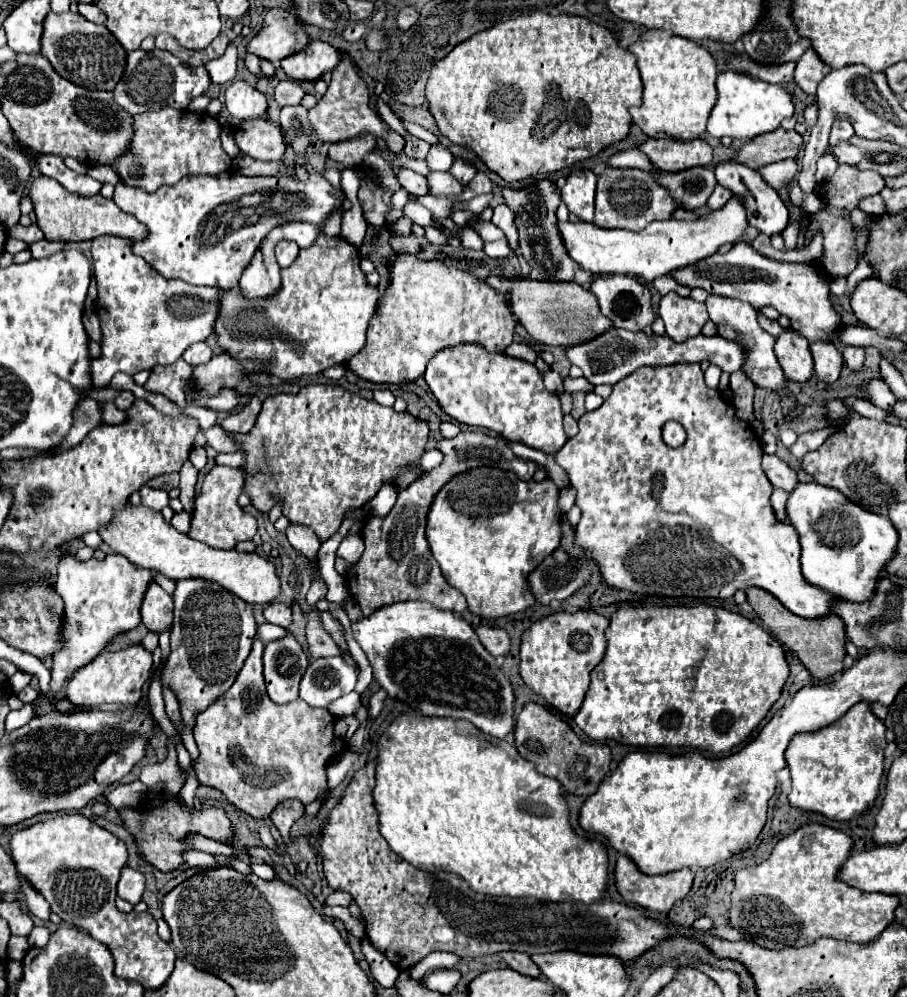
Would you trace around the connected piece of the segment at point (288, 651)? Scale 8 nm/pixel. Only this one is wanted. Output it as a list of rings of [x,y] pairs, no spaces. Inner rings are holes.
[[[291,634],[265,646],[263,666],[269,698],[275,704],[297,700],[299,682],[307,668],[307,656]]]

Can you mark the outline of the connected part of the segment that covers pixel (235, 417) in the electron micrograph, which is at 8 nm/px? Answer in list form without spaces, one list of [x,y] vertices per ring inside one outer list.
[[[251,398],[251,402],[249,402],[245,408],[241,408],[241,410],[237,410],[237,412],[225,416],[225,418],[219,422],[219,426],[221,426],[225,432],[231,432],[231,434],[251,432],[253,424],[255,424],[255,420],[257,420],[257,416],[259,416],[259,412],[261,412],[261,400],[259,400],[259,398]]]

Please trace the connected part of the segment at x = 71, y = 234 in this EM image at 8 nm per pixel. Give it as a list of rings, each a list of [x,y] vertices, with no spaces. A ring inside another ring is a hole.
[[[39,176],[33,180],[29,196],[35,206],[37,224],[43,230],[45,238],[51,242],[83,242],[83,240],[93,240],[97,236],[103,236],[103,234],[113,234],[113,236],[129,238],[129,240],[141,240],[141,236],[147,236],[145,224],[121,212],[121,208],[117,208],[113,200],[101,198],[99,194],[91,198],[77,196],[65,190],[61,184],[57,184],[57,180],[51,180],[47,176]]]

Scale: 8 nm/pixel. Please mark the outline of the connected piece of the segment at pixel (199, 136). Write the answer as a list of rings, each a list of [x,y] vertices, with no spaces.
[[[161,108],[133,116],[131,152],[113,160],[113,170],[127,186],[155,192],[165,184],[175,184],[183,176],[219,176],[231,168],[231,158],[221,148],[221,126],[207,112],[191,112],[177,108]]]

